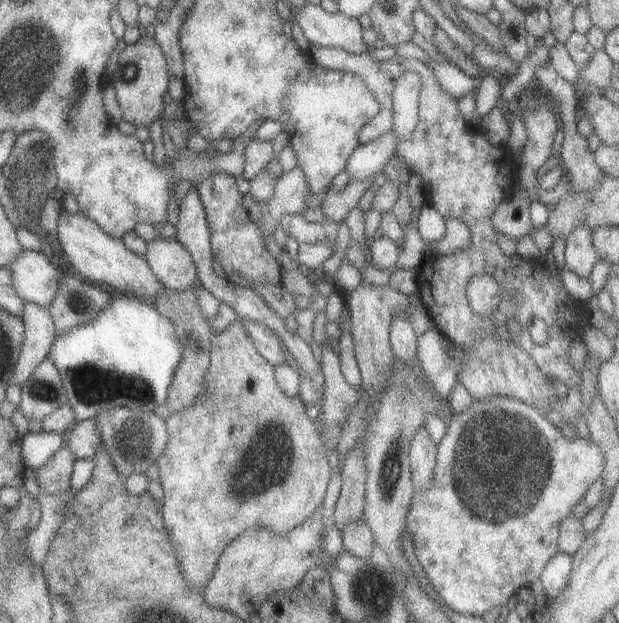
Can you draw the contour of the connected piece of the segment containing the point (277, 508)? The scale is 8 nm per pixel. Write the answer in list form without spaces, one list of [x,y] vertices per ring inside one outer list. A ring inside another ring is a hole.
[[[242,320],[233,321],[224,330],[212,333],[209,366],[203,380],[201,396],[199,396],[198,401],[195,400],[192,406],[183,408],[180,412],[172,412],[163,420],[168,441],[164,447],[164,452],[155,464],[163,494],[163,501],[160,506],[163,527],[168,540],[171,542],[184,581],[187,582],[191,590],[197,590],[197,592],[201,592],[205,583],[211,579],[218,557],[231,540],[245,532],[257,530],[257,528],[265,528],[274,536],[284,536],[295,526],[302,524],[313,512],[318,511],[325,495],[329,476],[332,473],[328,465],[328,452],[318,440],[315,421],[306,416],[304,404],[298,398],[286,396],[278,388],[273,377],[273,366],[256,353],[254,347],[252,347],[252,342],[246,337],[246,330],[242,329]]]

